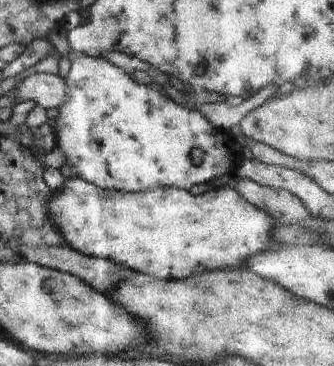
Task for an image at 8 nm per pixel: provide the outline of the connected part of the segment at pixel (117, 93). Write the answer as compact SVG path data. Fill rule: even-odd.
M76 53L75 59L71 62L68 75L65 77L67 84L67 97L64 104L57 108L59 116L53 121L53 129L56 135L57 147L66 155L66 163L70 164L76 173L81 176L81 179L91 182L98 188L104 190L117 190L126 192L142 192L157 186L167 186L174 188L191 189L193 185L201 185L201 183L209 183L211 179L217 179L221 175L233 174L237 171L240 163L243 161L241 146L233 140L232 136L222 130L218 130L201 112L197 109L190 109L187 105L177 104L171 98L164 97L159 92L154 91L151 87L145 84L139 84L127 74L123 69L115 66L105 58L92 58L87 54ZM193 149L202 149L205 152L203 161L200 165L195 165L191 160L191 151Z

